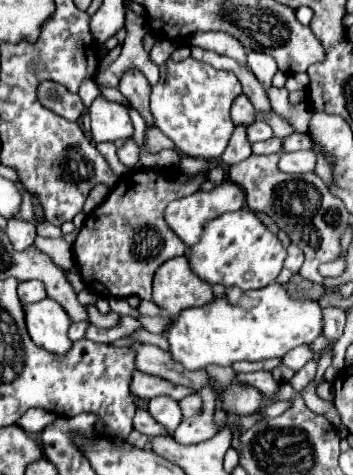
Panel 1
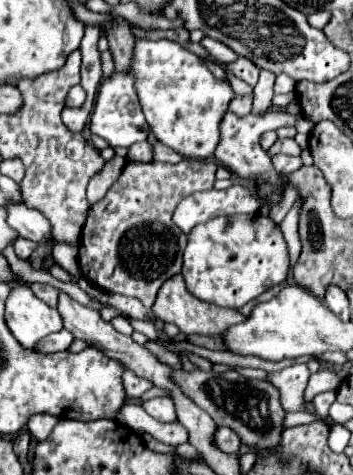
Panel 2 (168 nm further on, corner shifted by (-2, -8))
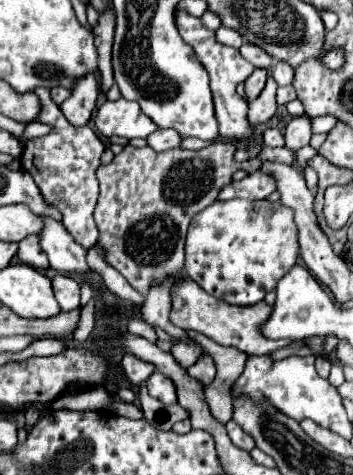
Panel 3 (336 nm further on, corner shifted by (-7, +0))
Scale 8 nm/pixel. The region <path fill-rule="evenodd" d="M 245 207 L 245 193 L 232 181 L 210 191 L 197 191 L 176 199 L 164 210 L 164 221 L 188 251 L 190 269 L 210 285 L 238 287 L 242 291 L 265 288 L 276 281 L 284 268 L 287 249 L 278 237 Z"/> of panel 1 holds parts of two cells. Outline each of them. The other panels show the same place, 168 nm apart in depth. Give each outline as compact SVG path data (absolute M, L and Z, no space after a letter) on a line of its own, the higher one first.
M227 180L224 184L215 186L208 192L197 191L189 196L170 202L170 205L165 208L163 216L165 224L169 226L173 235L178 236L178 239L182 240L189 250L195 244L200 243L204 228L208 222L219 218L225 212L240 210L242 207L245 207L243 189L240 189L232 181Z
M242 207L208 222L200 243L187 251L192 272L210 285L222 284L242 291L265 288L276 281L284 268L287 249L256 215L250 208Z

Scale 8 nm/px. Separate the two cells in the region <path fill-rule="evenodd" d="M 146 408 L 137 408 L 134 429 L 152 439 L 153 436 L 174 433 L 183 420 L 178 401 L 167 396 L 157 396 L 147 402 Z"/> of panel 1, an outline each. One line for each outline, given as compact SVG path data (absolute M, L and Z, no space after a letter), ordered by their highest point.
M157 396L147 402L147 410L157 424L164 427L167 433L174 433L183 420L183 414L178 401L167 396Z
M137 408L134 419L134 429L137 432L141 432L152 439L153 436L166 434L164 427L161 427L160 424L157 424L150 414L150 411L147 408Z

